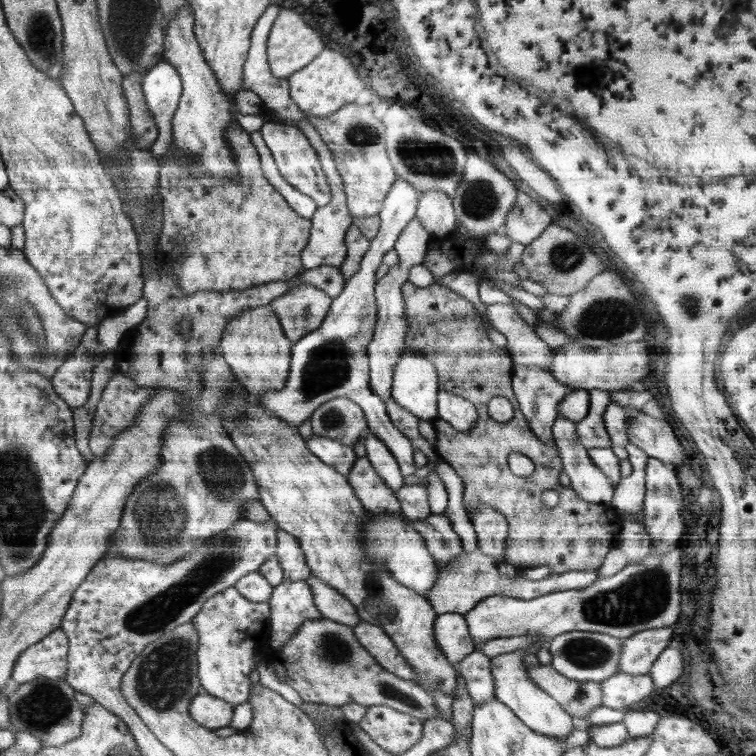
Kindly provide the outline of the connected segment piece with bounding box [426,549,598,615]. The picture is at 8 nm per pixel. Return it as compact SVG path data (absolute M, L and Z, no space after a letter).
M478 549L473 552L463 552L458 559L454 559L450 565L439 568L437 584L430 588L426 594L427 600L438 615L444 615L454 612L460 615L466 615L472 611L472 608L489 598L494 594L502 594L513 598L531 600L550 592L570 591L583 589L593 584L597 578L597 570L594 571L569 571L562 575L550 575L543 580L524 580L519 576L515 578L506 578L497 570L497 560L492 556L481 553Z

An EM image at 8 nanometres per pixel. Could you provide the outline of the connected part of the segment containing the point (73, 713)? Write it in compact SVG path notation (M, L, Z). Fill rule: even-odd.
M38 678L19 686L8 696L10 730L26 731L42 741L42 748L66 744L80 736L84 720L83 706L75 698L75 690L65 680Z

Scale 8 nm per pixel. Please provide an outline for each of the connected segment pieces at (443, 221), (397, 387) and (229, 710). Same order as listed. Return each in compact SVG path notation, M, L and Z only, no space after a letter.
M428 190L419 194L415 217L432 239L446 236L457 226L453 200L440 190Z
M406 348L404 355L394 365L393 384L391 388L393 399L402 408L405 408L419 419L426 421L435 420L437 417L437 400L440 388L437 374L438 372L436 372L434 364L424 355L410 353L408 348Z
M200 692L190 701L188 714L200 726L217 729L229 726L234 714L234 706L226 700Z

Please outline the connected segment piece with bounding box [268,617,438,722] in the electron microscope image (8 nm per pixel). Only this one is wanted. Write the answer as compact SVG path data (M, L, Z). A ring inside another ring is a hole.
M324 617L319 620L306 620L280 649L274 650L268 661L274 666L275 676L282 683L294 688L300 698L307 703L324 703L337 707L350 702L356 702L366 707L384 705L413 716L422 722L438 717L436 698L417 683L403 680L393 673L387 672L358 642L354 636L353 627L347 624Z

